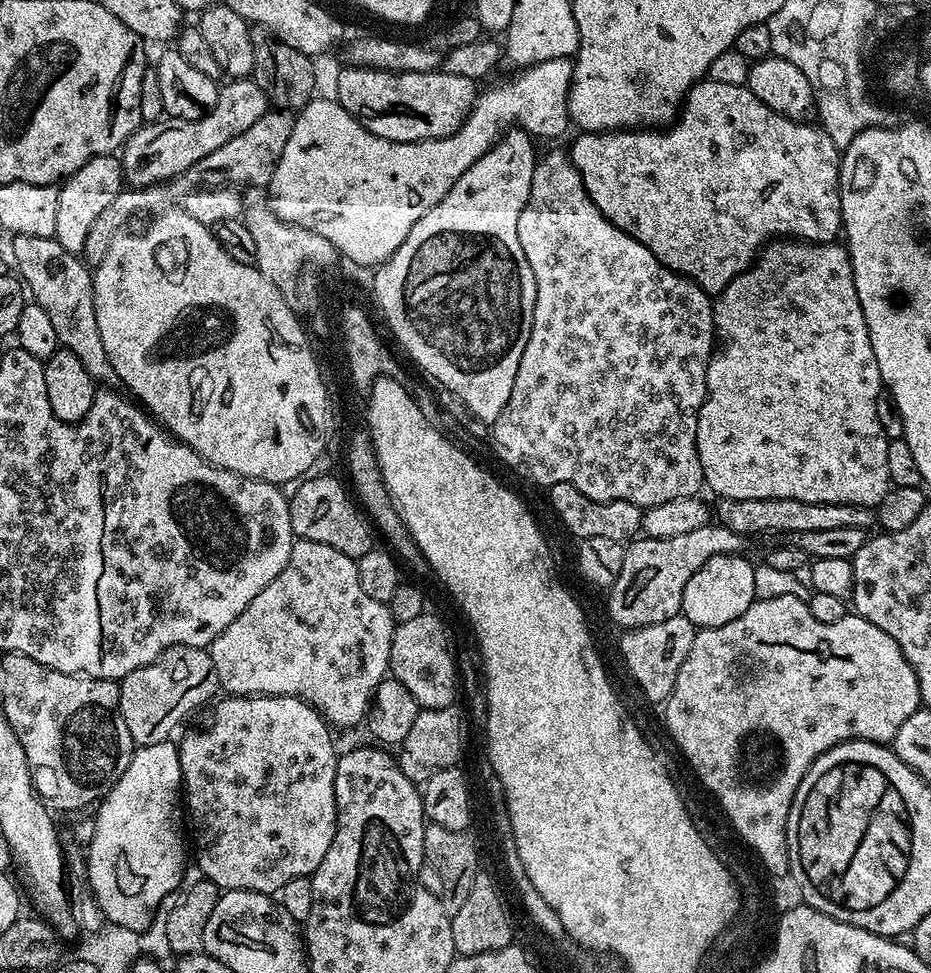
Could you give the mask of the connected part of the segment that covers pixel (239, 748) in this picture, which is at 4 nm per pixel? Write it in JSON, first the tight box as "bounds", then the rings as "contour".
{"bounds":[178,695,338,894],"contour":[[[225,695],[225,696],[224,696],[224,697],[223,697],[223,699],[224,699],[224,700],[220,700],[220,699],[217,699],[217,700],[216,700],[216,701],[215,701],[215,704],[216,704],[216,703],[217,703],[217,704],[216,704],[216,713],[214,713],[214,714],[213,714],[213,716],[212,716],[212,721],[210,721],[210,722],[209,722],[209,724],[208,724],[208,728],[204,728],[204,729],[202,729],[202,730],[201,730],[201,732],[192,732],[192,733],[190,733],[190,734],[189,734],[189,736],[188,736],[188,737],[186,737],[186,738],[185,738],[185,740],[184,740],[184,741],[182,741],[182,742],[181,742],[181,741],[179,741],[179,744],[178,744],[178,747],[179,747],[179,749],[180,749],[180,769],[181,769],[181,770],[182,770],[182,796],[183,796],[183,799],[184,799],[184,800],[185,800],[185,801],[186,801],[186,800],[187,800],[187,799],[188,799],[188,816],[189,816],[189,818],[190,818],[190,819],[192,819],[192,824],[193,824],[193,826],[194,826],[194,827],[196,827],[196,860],[194,860],[194,864],[195,864],[195,867],[197,867],[197,868],[199,868],[199,869],[200,869],[200,871],[201,871],[201,873],[203,873],[203,875],[204,875],[204,876],[205,876],[205,877],[207,877],[207,879],[210,879],[210,880],[213,880],[213,881],[214,881],[214,882],[215,882],[215,883],[216,883],[216,886],[217,886],[217,888],[219,888],[219,889],[221,889],[221,890],[239,890],[239,891],[242,891],[242,892],[262,892],[262,893],[265,893],[265,894],[276,894],[276,893],[279,893],[279,891],[280,891],[280,888],[281,888],[281,887],[282,887],[282,886],[286,886],[286,882],[290,882],[290,878],[298,878],[298,877],[299,877],[299,876],[306,876],[306,877],[311,877],[311,875],[312,875],[312,873],[313,873],[313,872],[315,872],[315,871],[316,871],[316,867],[317,867],[317,866],[319,866],[319,865],[320,865],[320,863],[321,863],[321,862],[322,862],[322,858],[326,858],[326,850],[330,850],[330,842],[334,842],[334,834],[335,834],[335,833],[336,833],[336,799],[335,799],[335,798],[334,798],[334,774],[335,774],[335,773],[336,773],[336,761],[337,761],[337,759],[338,759],[338,748],[337,748],[337,745],[336,745],[336,744],[335,744],[335,743],[334,743],[334,736],[333,736],[333,740],[332,740],[332,732],[331,732],[331,730],[332,730],[332,731],[333,731],[333,729],[332,729],[332,728],[331,728],[331,727],[330,727],[330,724],[329,724],[329,721],[327,721],[327,720],[325,720],[325,719],[324,719],[324,717],[323,717],[323,715],[321,715],[321,713],[320,713],[320,712],[319,712],[319,711],[317,711],[317,709],[316,709],[316,708],[315,708],[315,707],[313,707],[313,705],[311,705],[311,704],[309,704],[309,703],[308,703],[308,701],[307,701],[307,700],[305,700],[305,699],[303,699],[303,698],[301,698],[301,697],[299,697],[299,696],[229,696],[229,695]]]}

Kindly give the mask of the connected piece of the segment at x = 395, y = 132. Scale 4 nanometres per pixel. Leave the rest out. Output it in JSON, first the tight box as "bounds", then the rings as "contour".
{"bounds":[335,66,478,142],"contour":[[[344,66],[336,76],[335,99],[357,120],[363,128],[378,138],[394,142],[437,140],[454,134],[464,125],[472,113],[472,105],[478,95],[477,81],[462,78],[462,74],[450,74],[443,70],[435,72],[379,72],[373,68]]]}

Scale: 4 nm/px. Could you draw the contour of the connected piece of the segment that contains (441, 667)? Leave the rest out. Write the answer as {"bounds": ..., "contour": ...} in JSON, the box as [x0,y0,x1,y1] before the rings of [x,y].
{"bounds":[388,614,457,709],"contour":[[[425,614],[393,627],[388,671],[391,679],[402,682],[402,686],[414,694],[421,709],[450,708],[457,703],[456,656],[447,630],[436,616]]]}

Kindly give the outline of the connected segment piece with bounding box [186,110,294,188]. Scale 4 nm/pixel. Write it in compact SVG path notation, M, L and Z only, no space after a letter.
M270 110L250 130L242 130L238 138L230 138L226 146L214 150L214 154L206 154L202 162L198 162L186 173L187 179L196 180L203 172L221 172L225 181L233 185L249 184L252 188L271 185L272 175L278 166L278 158L282 158L282 150L286 150L286 142L290 142L290 130L294 116L288 110Z

